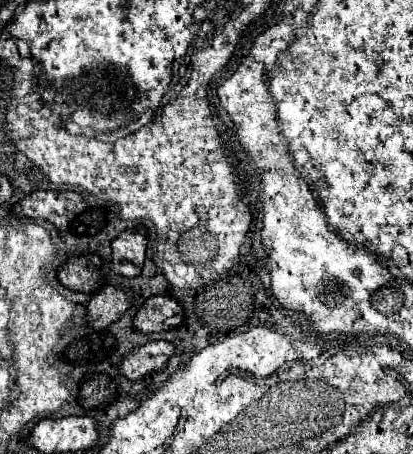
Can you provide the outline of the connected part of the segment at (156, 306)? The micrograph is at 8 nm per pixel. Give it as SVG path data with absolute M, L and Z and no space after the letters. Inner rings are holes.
M152 296L146 300L146 304L140 308L140 312L134 318L136 330L142 332L162 332L168 330L166 320L170 316L182 314L182 306L170 298L170 296Z

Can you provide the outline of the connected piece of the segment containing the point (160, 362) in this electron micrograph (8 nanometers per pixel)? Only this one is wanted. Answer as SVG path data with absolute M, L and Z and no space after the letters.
M158 340L144 344L138 350L132 350L126 356L126 362L122 362L122 374L130 380L142 380L150 376L152 372L162 370L168 360L174 356L176 346L168 340Z

